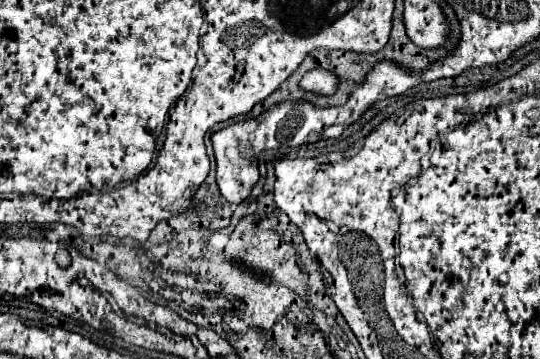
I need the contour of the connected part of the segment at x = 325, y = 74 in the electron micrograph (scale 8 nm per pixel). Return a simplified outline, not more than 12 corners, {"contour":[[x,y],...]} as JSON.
{"contour":[[323,69],[309,71],[303,89],[331,95],[337,89],[337,77]]}

